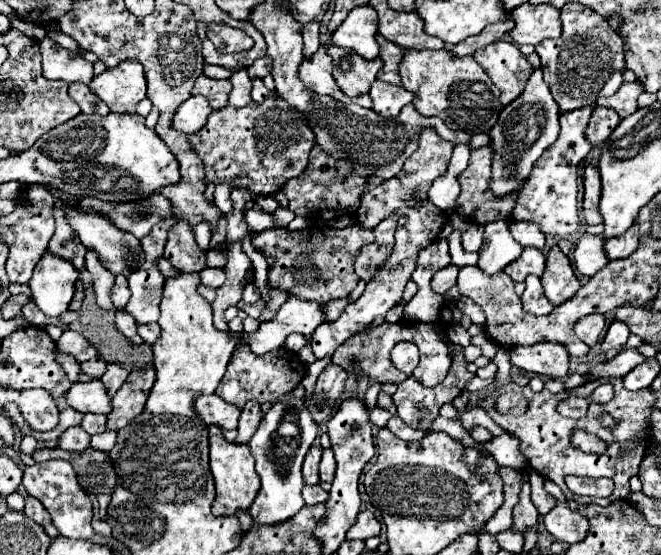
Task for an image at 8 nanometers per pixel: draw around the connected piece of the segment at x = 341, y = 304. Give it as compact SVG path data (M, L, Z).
M333 300L333 304L327 304L327 306L325 306L325 316L327 316L327 320L335 320L335 318L343 312L343 308L345 308L347 304L349 304L347 300Z

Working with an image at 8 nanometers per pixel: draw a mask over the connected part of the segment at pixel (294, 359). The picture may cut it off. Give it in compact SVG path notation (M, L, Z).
M239 344L229 360L229 366L227 366L227 372L217 388L217 396L223 398L225 402L229 404L235 404L237 408L243 408L249 400L261 400L267 402L267 400L275 400L287 392L291 392L305 376L305 364L301 362L301 358L287 350L287 348L281 348L281 350L271 350L269 354L265 356L257 356L251 352L251 348L247 344Z

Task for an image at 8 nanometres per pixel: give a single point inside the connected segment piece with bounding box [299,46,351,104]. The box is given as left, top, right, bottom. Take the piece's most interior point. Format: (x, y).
(316, 73)

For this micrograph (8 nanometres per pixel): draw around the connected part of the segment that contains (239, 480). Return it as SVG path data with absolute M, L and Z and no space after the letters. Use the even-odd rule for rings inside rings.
M217 426L209 428L209 442L211 442L209 452L211 472L215 476L215 488L217 488L217 496L213 500L211 510L215 516L235 516L239 510L247 510L259 492L259 476L255 472L255 460L247 444L227 442Z

